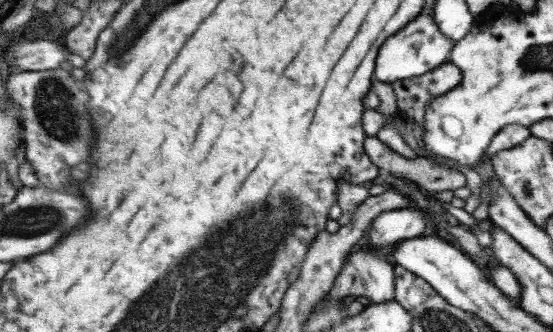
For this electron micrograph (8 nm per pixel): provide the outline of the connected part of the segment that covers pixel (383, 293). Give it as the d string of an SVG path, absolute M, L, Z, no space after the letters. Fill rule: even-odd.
M357 251L349 256L345 262L341 275L335 282L335 287L330 291L331 301L344 299L345 297L364 296L372 301L372 304L389 303L397 299L397 272L396 264L388 255L367 251Z

